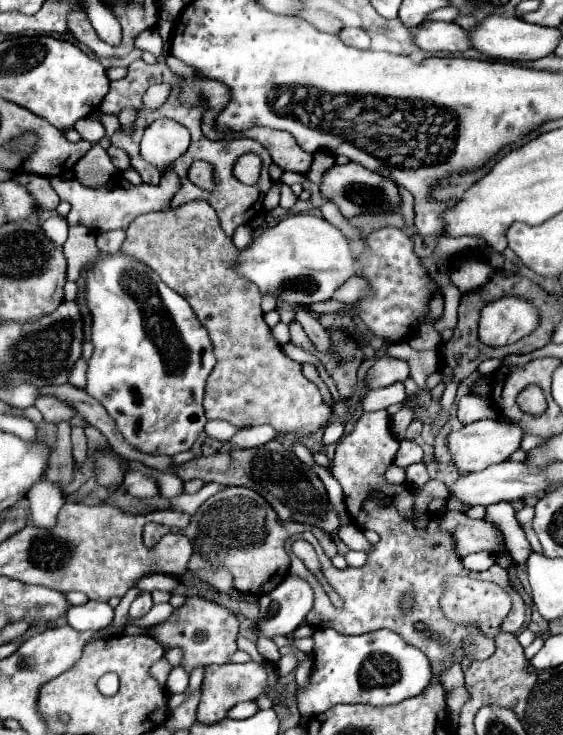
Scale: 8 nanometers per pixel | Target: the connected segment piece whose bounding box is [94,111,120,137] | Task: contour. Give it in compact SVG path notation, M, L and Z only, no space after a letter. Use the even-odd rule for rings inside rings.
M96 111L94 117L98 117L100 123L104 125L104 129L106 129L106 137L112 137L114 131L118 131L118 127L120 127L120 121L118 121L116 115L104 115L104 113L98 113L98 111Z

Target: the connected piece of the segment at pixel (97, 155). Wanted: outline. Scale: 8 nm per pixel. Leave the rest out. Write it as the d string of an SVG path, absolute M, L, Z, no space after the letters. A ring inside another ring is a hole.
M96 143L76 163L74 173L76 173L76 179L80 179L80 183L84 183L86 187L100 187L102 183L106 185L108 179L112 179L116 175L116 167L112 165L106 149Z

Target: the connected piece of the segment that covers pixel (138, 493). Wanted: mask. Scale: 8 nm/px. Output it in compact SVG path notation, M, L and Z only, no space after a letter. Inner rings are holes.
M130 473L124 479L124 489L132 497L140 497L140 499L150 499L150 497L158 495L158 485L140 473Z

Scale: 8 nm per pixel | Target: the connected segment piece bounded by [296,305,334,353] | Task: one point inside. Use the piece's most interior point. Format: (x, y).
(318, 335)

